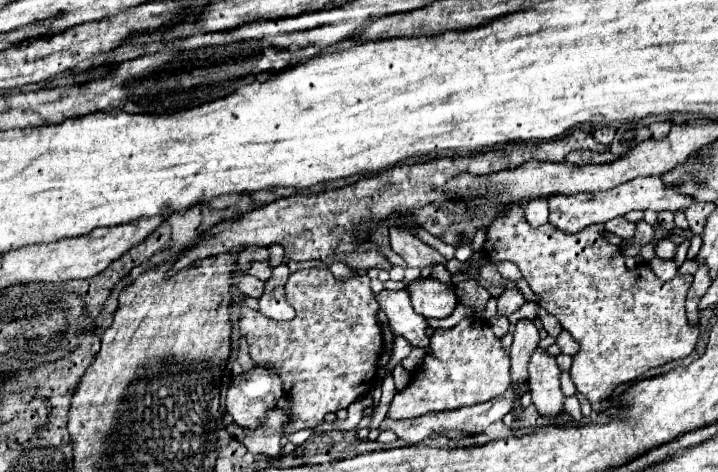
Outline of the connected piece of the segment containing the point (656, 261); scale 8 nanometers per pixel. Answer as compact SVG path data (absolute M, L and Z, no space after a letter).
M652 258L648 264L650 264L652 272L654 272L654 274L656 274L660 280L664 280L664 282L672 280L672 278L676 276L676 272L678 272L676 262L672 262L672 260L660 260L660 258Z

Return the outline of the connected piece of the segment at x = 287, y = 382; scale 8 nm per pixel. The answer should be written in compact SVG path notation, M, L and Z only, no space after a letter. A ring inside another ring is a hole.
M328 266L298 270L286 282L286 300L296 308L296 318L290 322L270 320L240 300L240 330L250 344L252 360L274 368L280 376L284 392L292 400L292 416L284 432L292 434L314 428L324 422L328 412L348 408L374 388L384 340L376 316L380 306L366 274L338 280Z

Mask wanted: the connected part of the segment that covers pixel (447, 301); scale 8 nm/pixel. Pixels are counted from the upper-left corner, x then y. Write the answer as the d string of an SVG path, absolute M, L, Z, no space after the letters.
M432 278L416 280L408 286L412 306L424 318L448 318L458 306L458 296L454 286L440 284Z

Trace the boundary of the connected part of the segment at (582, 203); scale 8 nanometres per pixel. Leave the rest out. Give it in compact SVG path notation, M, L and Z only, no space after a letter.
M640 176L634 178L630 182L624 182L608 192L598 192L598 194L586 194L580 192L576 196L550 196L548 204L550 204L550 224L556 226L562 232L580 232L586 226L592 224L604 224L612 218L624 216L632 210L654 210L654 212L662 212L662 210L670 210L670 212L678 212L678 210L686 210L694 200L690 196L682 196L676 188L666 188L660 180L660 176Z

